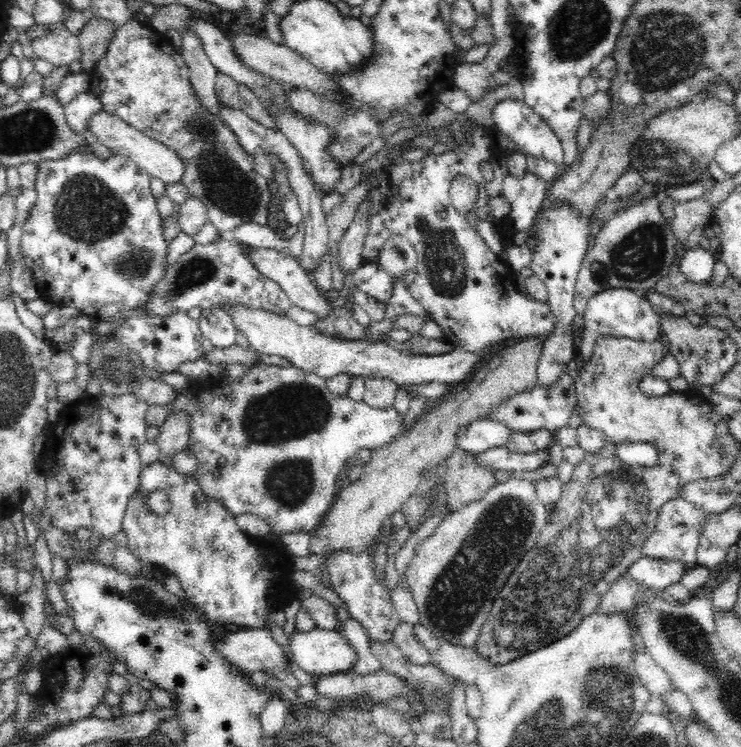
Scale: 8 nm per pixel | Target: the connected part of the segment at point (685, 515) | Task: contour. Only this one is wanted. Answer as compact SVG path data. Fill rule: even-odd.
M680 496L669 500L660 508L656 528L644 542L643 556L666 560L667 562L668 560L680 562L691 569L696 567L700 532L702 532L702 524L704 524L704 518L707 515L702 508L684 501Z

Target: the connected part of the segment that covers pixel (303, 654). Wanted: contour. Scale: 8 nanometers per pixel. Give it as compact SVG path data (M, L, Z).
M314 627L306 634L296 629L289 637L292 660L310 674L333 675L353 671L354 647L338 633Z

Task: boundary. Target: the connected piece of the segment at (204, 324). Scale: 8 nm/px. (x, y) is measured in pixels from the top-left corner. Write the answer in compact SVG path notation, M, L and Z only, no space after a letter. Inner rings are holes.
M203 309L198 322L203 339L208 339L215 349L237 345L237 329L226 310Z

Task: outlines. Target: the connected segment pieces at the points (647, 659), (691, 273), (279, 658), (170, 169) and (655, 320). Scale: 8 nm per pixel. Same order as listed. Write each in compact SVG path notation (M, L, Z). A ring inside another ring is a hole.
M638 651L632 658L634 667L638 671L640 681L646 685L651 693L658 693L664 700L668 693L674 690L672 680L666 675L666 671L658 666L658 663L652 659L648 652Z
M699 245L686 251L683 257L678 260L681 272L688 281L696 284L705 284L710 282L714 264L718 257L715 253L704 249Z
M244 628L216 640L214 649L244 672L288 672L290 659L268 629Z
M100 111L87 120L87 128L94 133L94 136L98 137L98 140L104 146L110 148L112 155L122 155L133 160L140 168L148 172L151 177L160 178L165 184L181 182L183 170L185 169L183 160L178 158L178 155L171 148L157 140L148 138L143 132L130 126L120 117L106 111Z
M622 288L600 292L587 302L583 316L584 324L577 333L581 332L583 342L581 349L578 349L578 357L584 360L589 359L593 347L601 337L612 336L645 342L659 340L663 336L659 312L652 307L645 293Z

